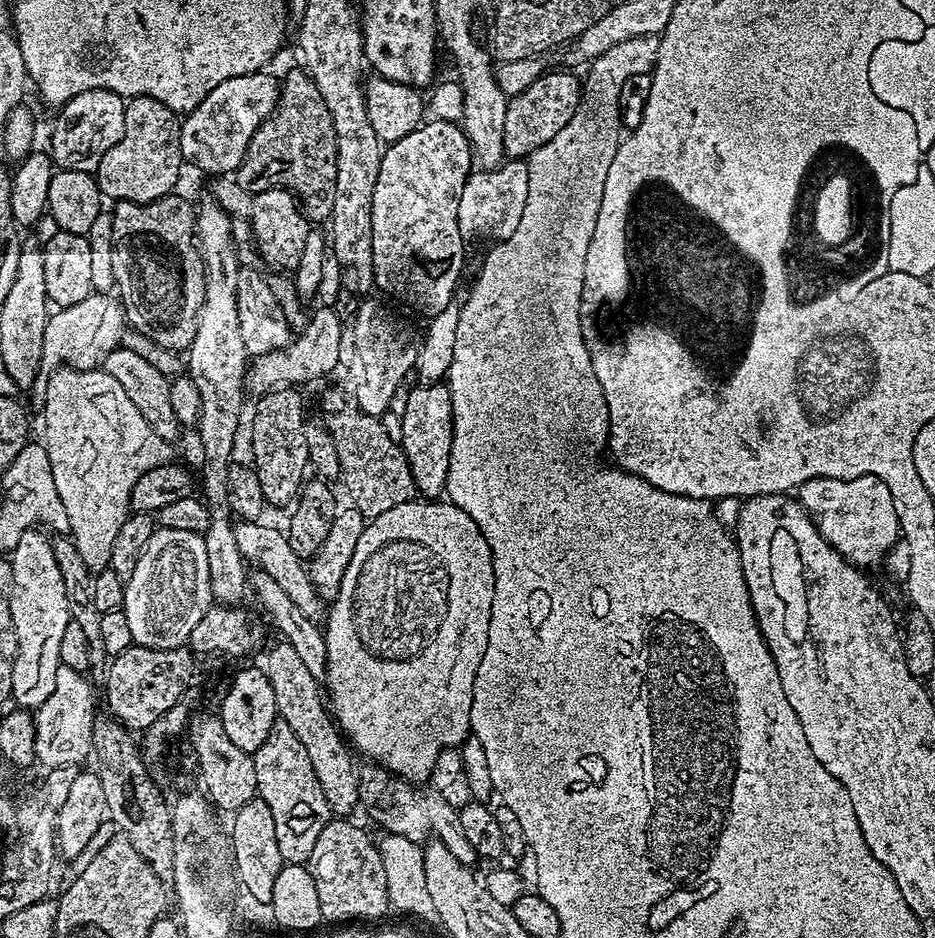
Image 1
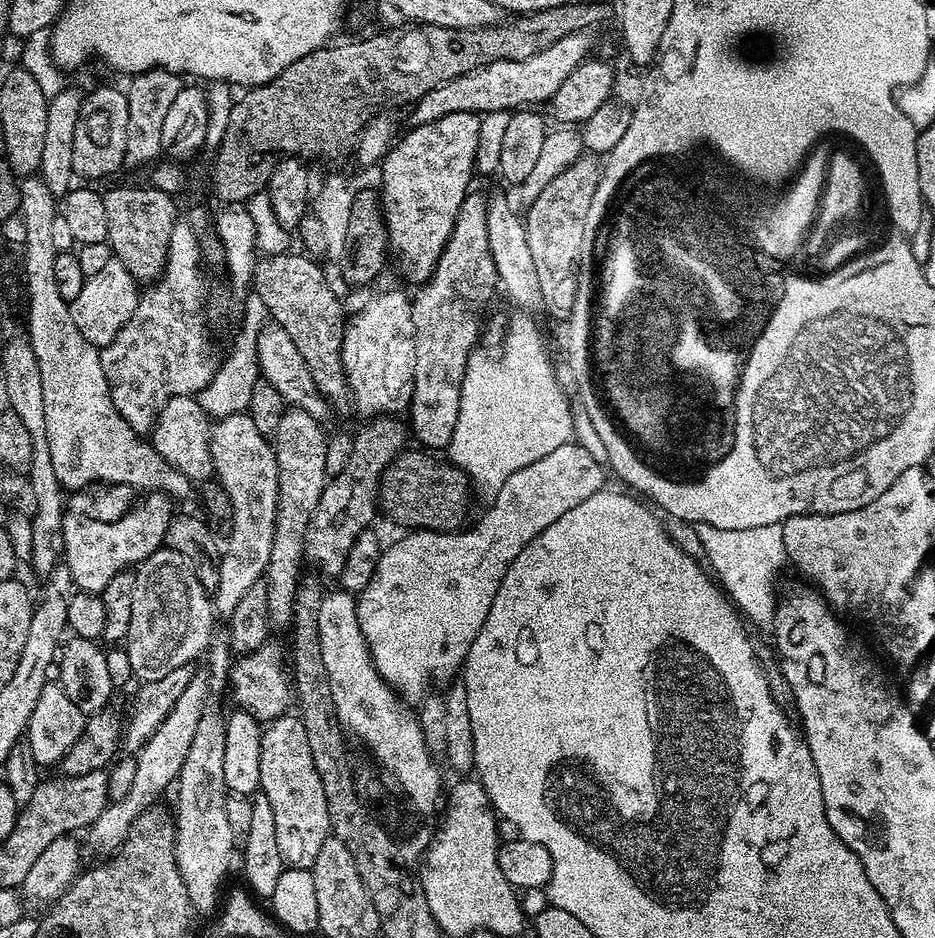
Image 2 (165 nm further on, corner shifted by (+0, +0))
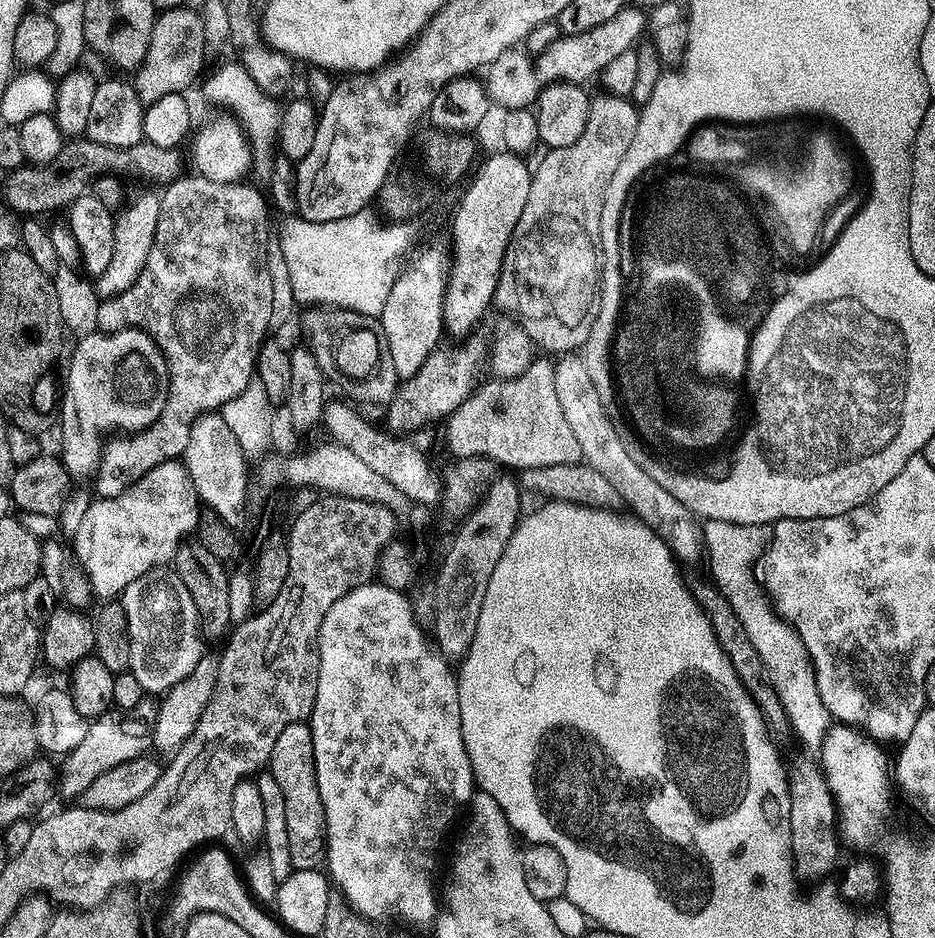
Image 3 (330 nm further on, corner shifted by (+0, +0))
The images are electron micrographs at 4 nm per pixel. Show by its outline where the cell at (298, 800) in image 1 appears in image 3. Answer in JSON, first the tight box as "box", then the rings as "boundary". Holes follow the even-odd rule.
{"box":[267,722,326,869],"boundary":[[[304,722],[286,726],[286,730],[278,734],[278,742],[274,742],[274,750],[272,757],[268,759],[267,767],[274,782],[278,782],[282,790],[282,798],[286,798],[286,834],[290,834],[290,862],[293,869],[319,869],[326,860],[326,818],[314,768],[311,727]]]}

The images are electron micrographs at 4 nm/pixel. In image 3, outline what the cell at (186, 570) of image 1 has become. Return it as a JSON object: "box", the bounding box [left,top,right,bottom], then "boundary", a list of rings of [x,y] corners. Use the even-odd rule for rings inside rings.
{"box":[122,567,206,694],"boundary":[[[171,567],[152,568],[142,578],[134,578],[130,586],[122,594],[124,613],[128,619],[128,637],[130,638],[130,673],[141,684],[143,691],[164,694],[184,678],[196,666],[200,657],[206,652],[205,637],[200,631],[198,606],[194,606],[194,598],[190,598],[190,590],[178,578]]]}

